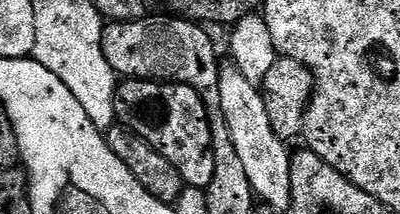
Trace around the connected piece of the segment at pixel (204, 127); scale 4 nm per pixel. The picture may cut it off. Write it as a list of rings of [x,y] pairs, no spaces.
[[[120,81],[115,91],[115,121],[158,148],[161,156],[177,168],[186,185],[206,190],[213,180],[211,125],[198,90],[174,82]]]

